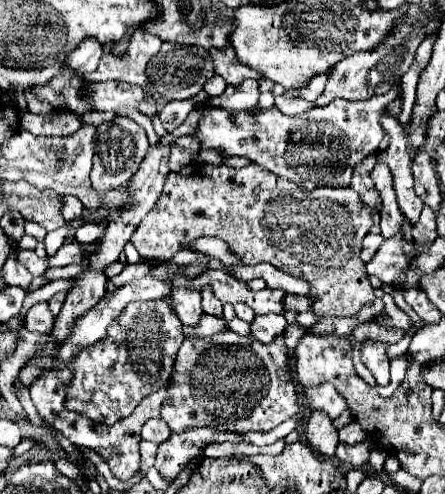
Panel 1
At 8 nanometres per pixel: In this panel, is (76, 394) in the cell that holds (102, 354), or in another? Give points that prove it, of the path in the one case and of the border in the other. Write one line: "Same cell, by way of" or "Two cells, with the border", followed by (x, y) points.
Same cell, by way of (79, 377)

